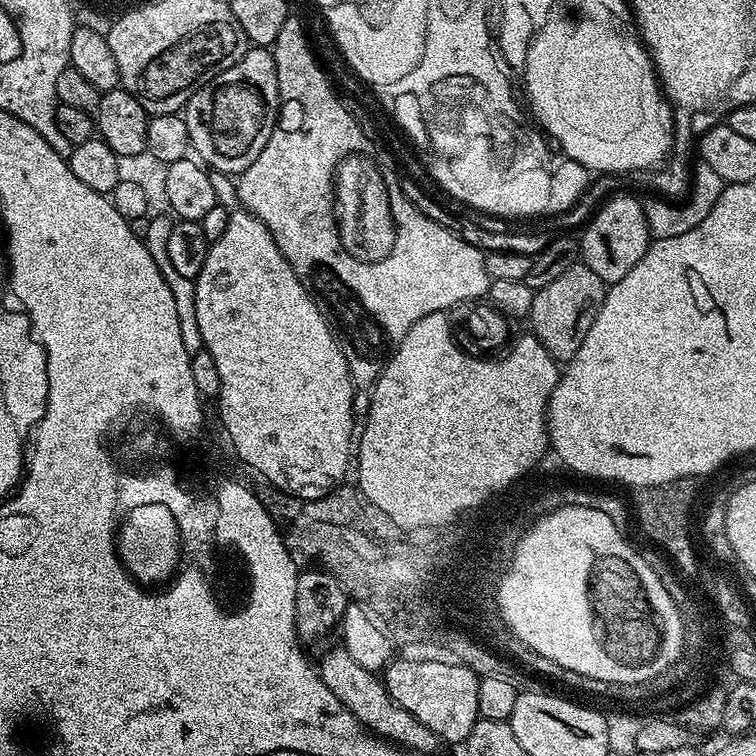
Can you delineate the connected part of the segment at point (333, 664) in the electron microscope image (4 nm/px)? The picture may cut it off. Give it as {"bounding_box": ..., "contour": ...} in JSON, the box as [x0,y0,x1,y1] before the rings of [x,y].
{"bounding_box":[318,646,442,752],"contour":[[[342,646],[330,649],[318,662],[318,671],[323,682],[330,688],[330,692],[343,705],[347,706],[352,714],[358,718],[365,728],[376,732],[377,735],[392,741],[394,744],[411,752],[436,752],[442,748],[442,741],[430,726],[422,726],[410,710],[404,710],[386,690],[381,677],[359,665],[349,652]]]}

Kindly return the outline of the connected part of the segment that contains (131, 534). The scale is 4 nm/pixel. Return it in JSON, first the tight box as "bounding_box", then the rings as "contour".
{"bounding_box":[117,501,182,586],"contour":[[[156,501],[134,508],[117,532],[117,556],[140,584],[158,586],[167,583],[175,575],[178,558],[182,556],[180,531],[169,508]]]}

